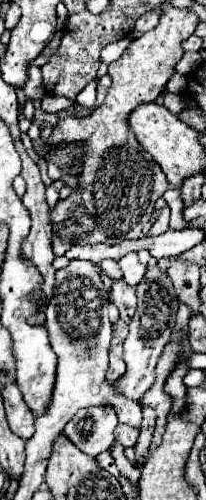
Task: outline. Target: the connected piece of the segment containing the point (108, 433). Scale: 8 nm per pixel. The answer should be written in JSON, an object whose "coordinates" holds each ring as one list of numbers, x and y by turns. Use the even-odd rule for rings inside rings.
{"coordinates":[[82,408,66,424,62,434,84,454,98,456,112,446,116,424,118,420,112,408]]}

